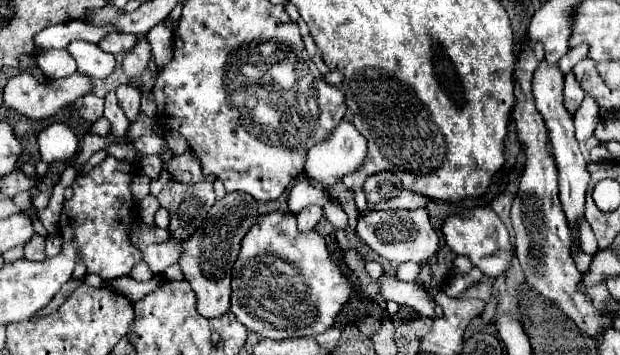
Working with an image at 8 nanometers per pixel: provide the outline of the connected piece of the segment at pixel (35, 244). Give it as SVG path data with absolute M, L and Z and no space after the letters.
M34 234L30 238L30 242L24 248L24 258L28 258L28 260L44 260L46 258L46 254L44 254L44 236Z

